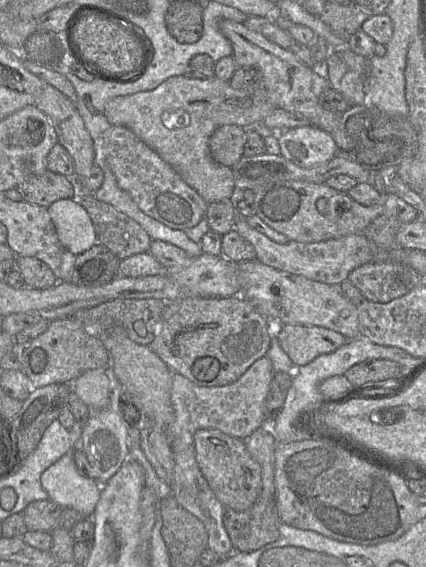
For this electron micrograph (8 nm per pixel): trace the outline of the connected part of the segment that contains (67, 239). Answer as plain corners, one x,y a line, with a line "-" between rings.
74,199
57,200
47,210
60,242
75,256
89,250
97,242
87,211

